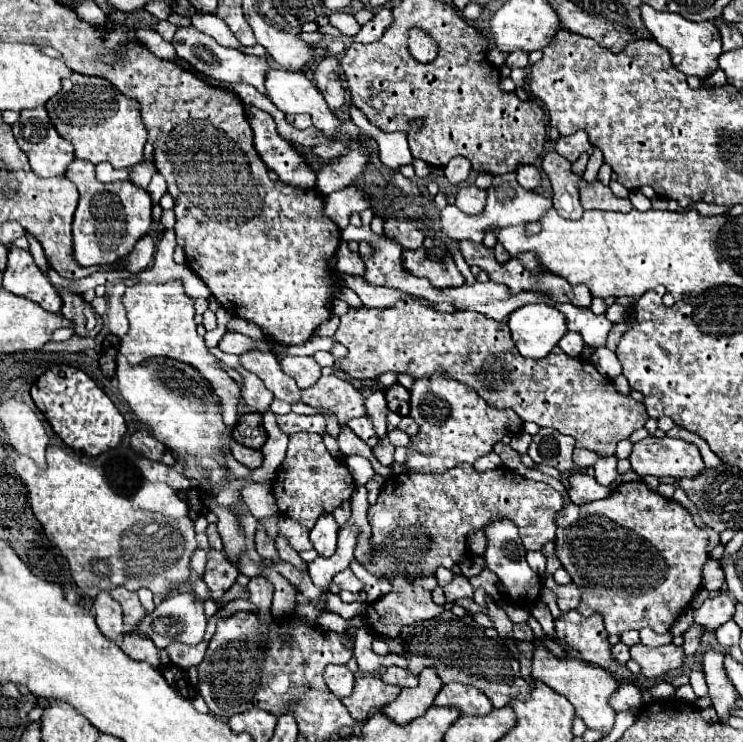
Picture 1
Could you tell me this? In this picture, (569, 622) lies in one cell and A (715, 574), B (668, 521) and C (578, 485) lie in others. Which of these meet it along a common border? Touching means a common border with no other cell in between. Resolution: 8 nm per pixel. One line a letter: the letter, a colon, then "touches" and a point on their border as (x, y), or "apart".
A: apart
B: touches (591, 615)
C: apart

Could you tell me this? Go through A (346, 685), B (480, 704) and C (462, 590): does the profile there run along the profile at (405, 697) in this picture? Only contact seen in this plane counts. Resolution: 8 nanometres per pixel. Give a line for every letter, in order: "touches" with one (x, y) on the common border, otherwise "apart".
A: apart
B: touches (437, 693)
C: apart

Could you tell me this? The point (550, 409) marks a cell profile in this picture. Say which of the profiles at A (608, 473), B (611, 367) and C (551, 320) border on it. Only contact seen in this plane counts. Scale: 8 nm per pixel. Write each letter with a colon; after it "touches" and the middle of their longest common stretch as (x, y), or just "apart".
A: touches (608, 455)
B: touches (598, 370)
C: touches (519, 351)

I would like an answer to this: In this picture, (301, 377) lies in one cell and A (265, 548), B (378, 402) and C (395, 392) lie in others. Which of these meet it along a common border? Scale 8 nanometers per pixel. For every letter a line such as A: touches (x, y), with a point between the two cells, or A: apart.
A: apart
B: apart
C: apart

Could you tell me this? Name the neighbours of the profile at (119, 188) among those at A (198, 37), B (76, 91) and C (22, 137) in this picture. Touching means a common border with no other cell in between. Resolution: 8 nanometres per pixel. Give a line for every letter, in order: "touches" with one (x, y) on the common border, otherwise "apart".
A: apart
B: touches (85, 160)
C: touches (68, 166)

